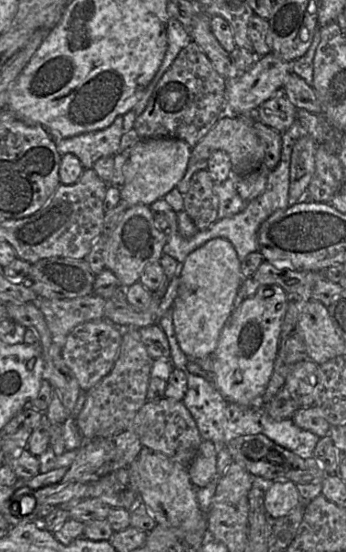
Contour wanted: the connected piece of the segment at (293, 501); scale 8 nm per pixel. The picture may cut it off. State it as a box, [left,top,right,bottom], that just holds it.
[264,480,307,518]

